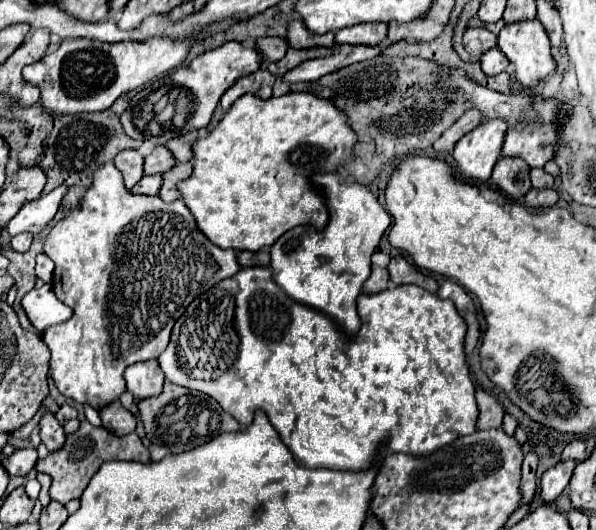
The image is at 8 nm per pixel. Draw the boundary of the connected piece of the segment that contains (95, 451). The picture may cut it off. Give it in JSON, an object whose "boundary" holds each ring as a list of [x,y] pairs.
{"boundary":[[[84,420],[76,434],[66,436],[66,446],[60,452],[50,454],[46,460],[38,460],[36,470],[52,476],[50,498],[60,504],[66,504],[74,498],[80,498],[84,488],[88,486],[90,478],[98,472],[98,468],[104,462],[110,462],[110,460],[136,460],[142,464],[152,462],[148,448],[142,444],[142,440],[138,438],[136,432],[120,438],[120,436],[114,436],[112,432],[108,432],[106,428],[94,428],[88,420]]]}

